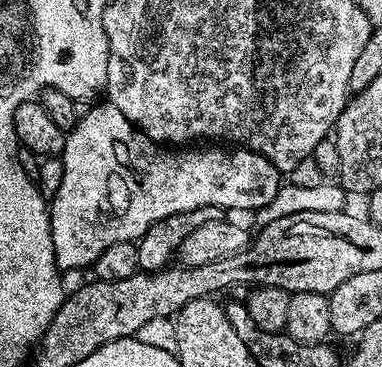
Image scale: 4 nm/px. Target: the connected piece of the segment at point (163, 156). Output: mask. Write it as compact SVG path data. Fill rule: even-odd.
M102 102L102 104L94 103L89 113L82 115L78 119L72 132L65 137L65 150L63 153L63 182L59 185L58 193L55 194L51 201L49 209L49 221L51 222L51 238L53 239L53 249L55 250L55 258L57 259L57 267L61 270L65 268L85 268L88 269L99 258L99 254L103 254L103 250L107 246L113 245L114 242L136 242L141 239L143 234L147 234L147 230L155 222L159 222L163 218L171 218L171 214L183 214L187 210L199 210L203 206L215 206L222 210L228 208L250 208L256 210L267 206L267 202L271 202L271 198L275 198L277 189L282 187L283 180L279 175L277 167L262 156L260 152L253 152L250 148L244 146L233 146L224 152L221 146L201 146L198 152L185 152L189 150L170 150L168 147L159 146L151 138L147 138L141 132L134 128L133 123L127 118L123 118L123 114L114 104Z

